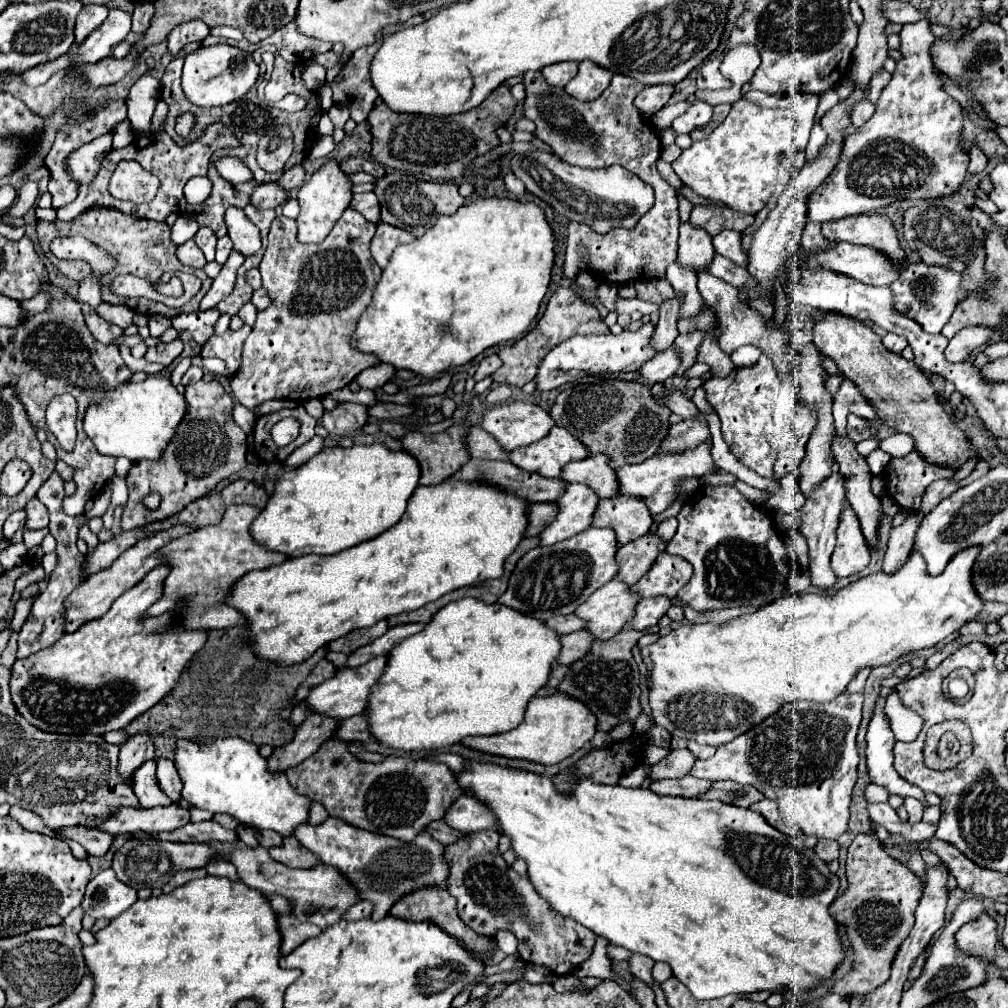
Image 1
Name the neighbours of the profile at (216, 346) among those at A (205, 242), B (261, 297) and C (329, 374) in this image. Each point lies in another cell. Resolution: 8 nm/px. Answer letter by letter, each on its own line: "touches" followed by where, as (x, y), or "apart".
A: apart
B: apart
C: touches (241, 349)

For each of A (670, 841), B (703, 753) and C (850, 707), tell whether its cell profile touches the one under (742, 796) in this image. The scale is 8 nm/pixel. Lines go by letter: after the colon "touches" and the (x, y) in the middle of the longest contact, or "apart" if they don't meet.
A: touches (724, 802)
B: apart
C: touches (745, 784)

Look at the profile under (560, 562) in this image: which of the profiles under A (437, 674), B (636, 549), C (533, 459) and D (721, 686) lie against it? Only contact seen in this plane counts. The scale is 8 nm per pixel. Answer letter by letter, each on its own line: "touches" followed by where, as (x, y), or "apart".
A: touches (520, 612)
B: touches (616, 561)
C: apart
D: apart

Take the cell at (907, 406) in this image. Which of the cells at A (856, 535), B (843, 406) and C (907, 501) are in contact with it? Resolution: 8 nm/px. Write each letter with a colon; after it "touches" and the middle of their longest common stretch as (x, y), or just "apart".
A: apart
B: touches (864, 395)
C: touches (933, 462)

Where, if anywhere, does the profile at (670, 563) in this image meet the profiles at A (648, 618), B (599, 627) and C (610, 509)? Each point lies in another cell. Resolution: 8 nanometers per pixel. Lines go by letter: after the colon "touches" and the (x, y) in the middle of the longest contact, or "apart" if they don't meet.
A: touches (659, 595)
B: touches (636, 591)
C: apart

